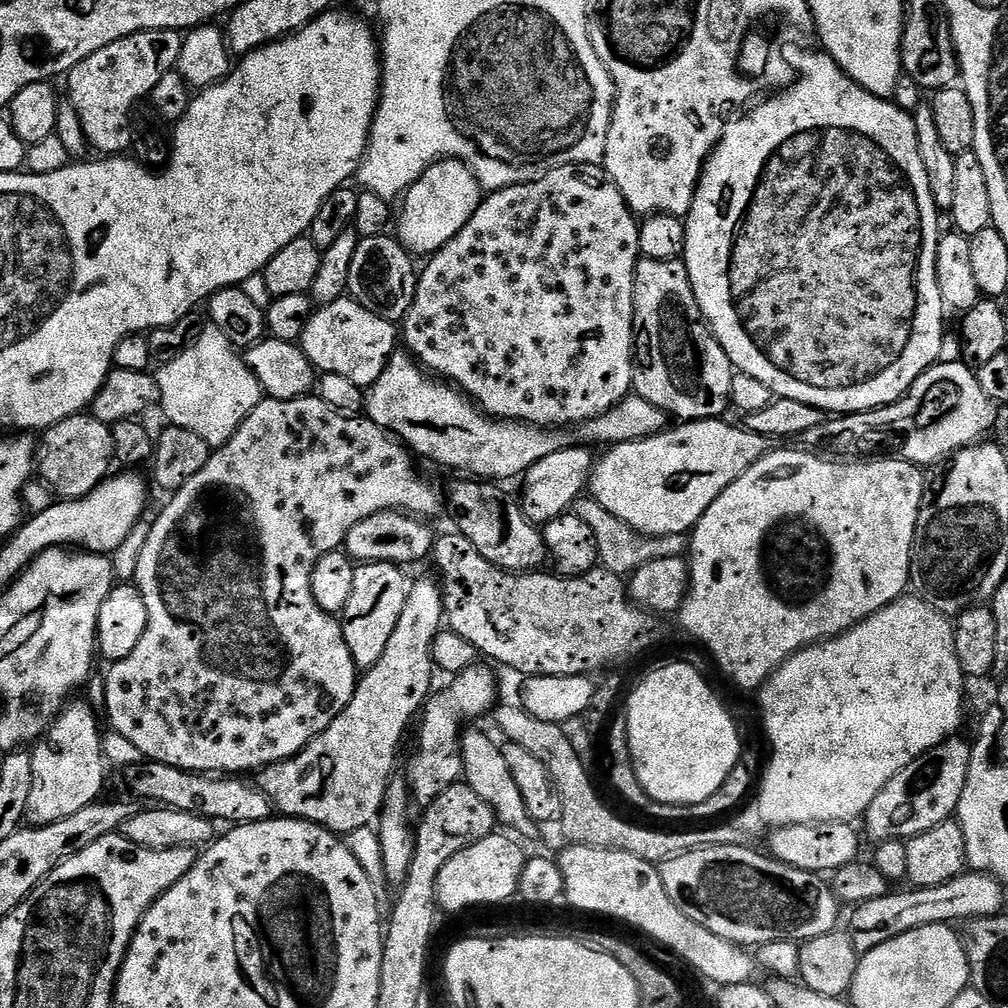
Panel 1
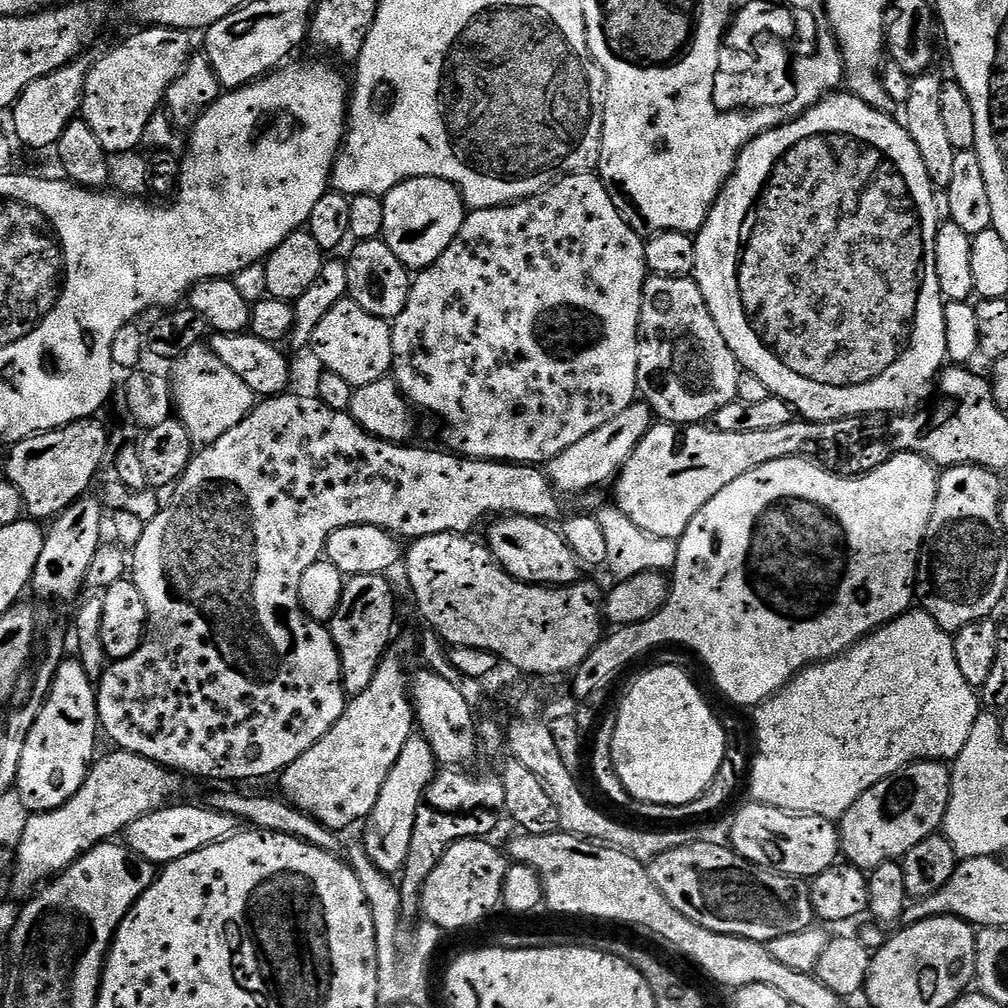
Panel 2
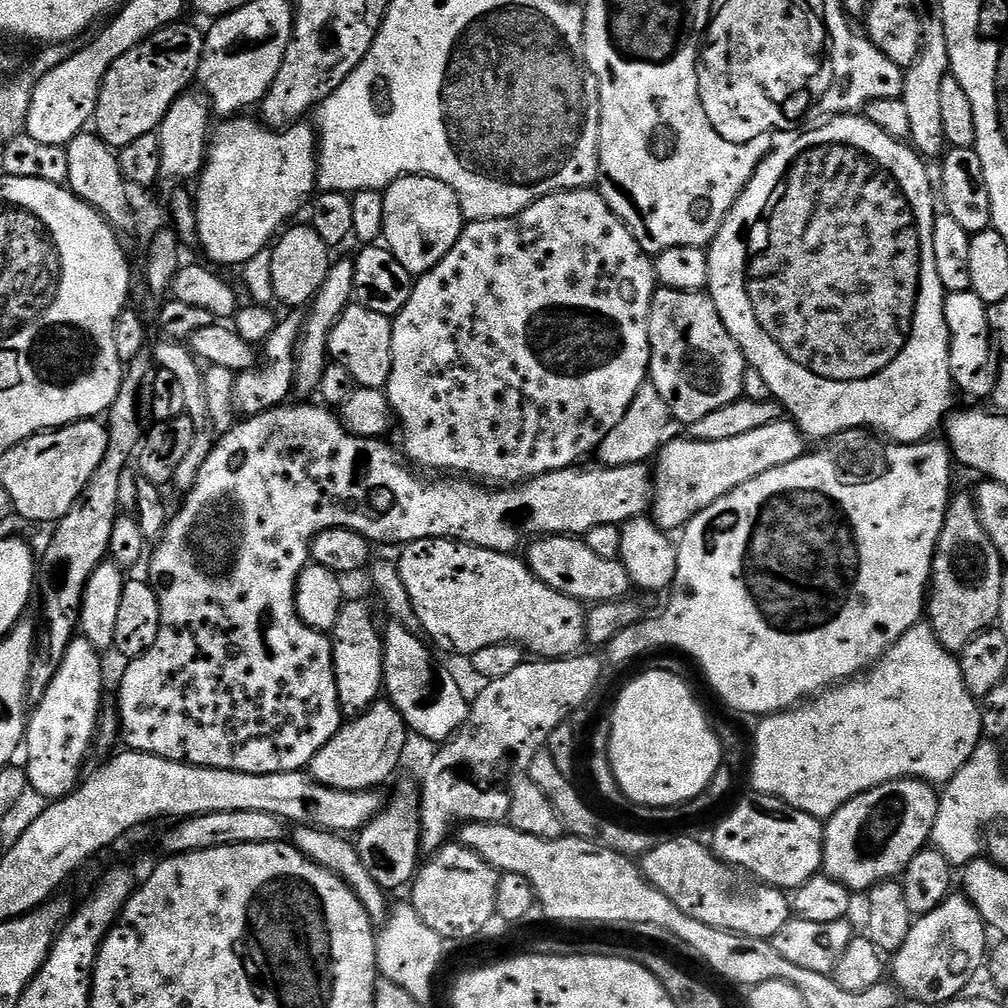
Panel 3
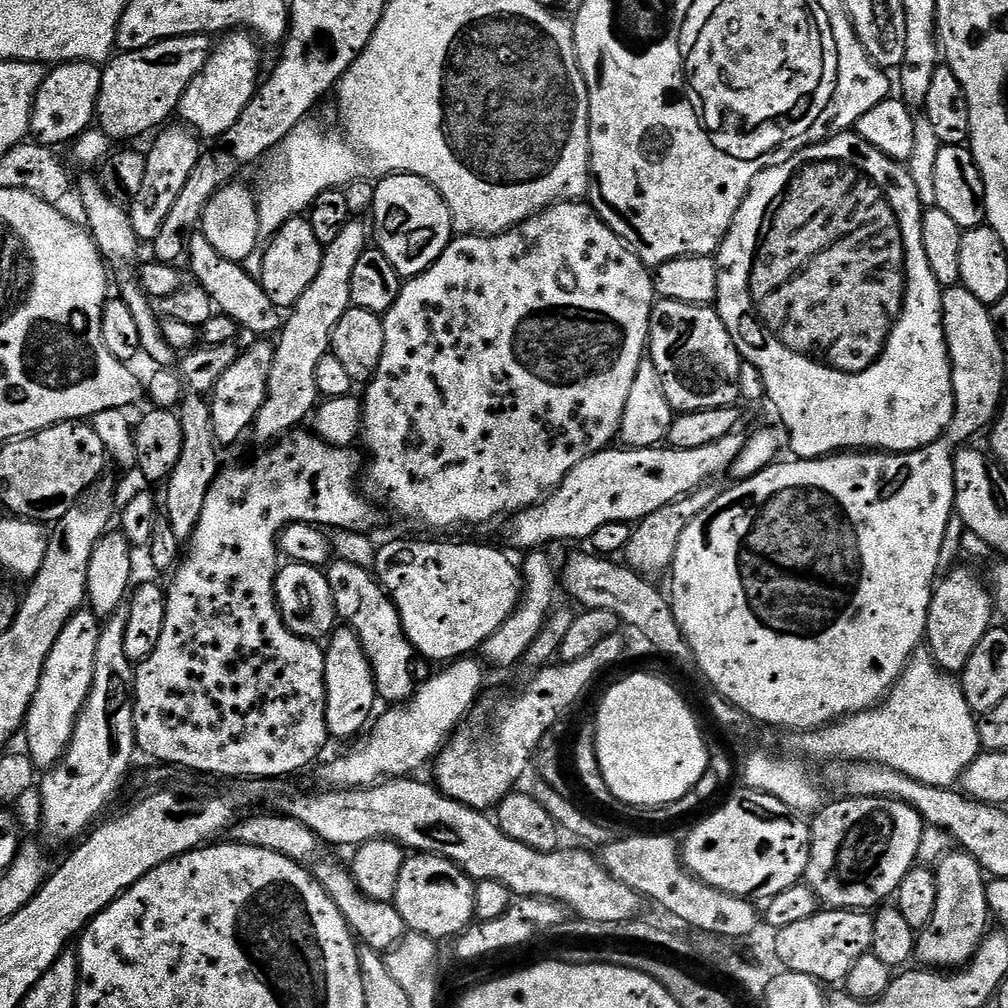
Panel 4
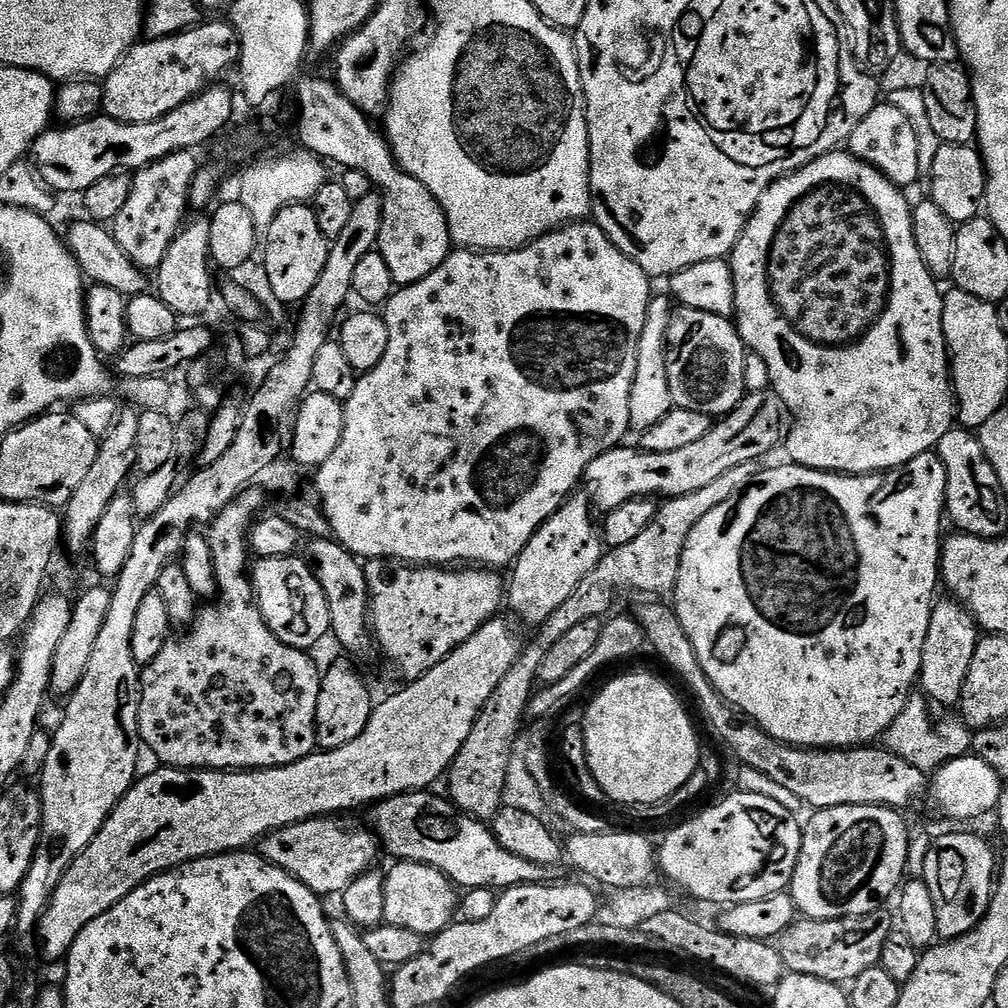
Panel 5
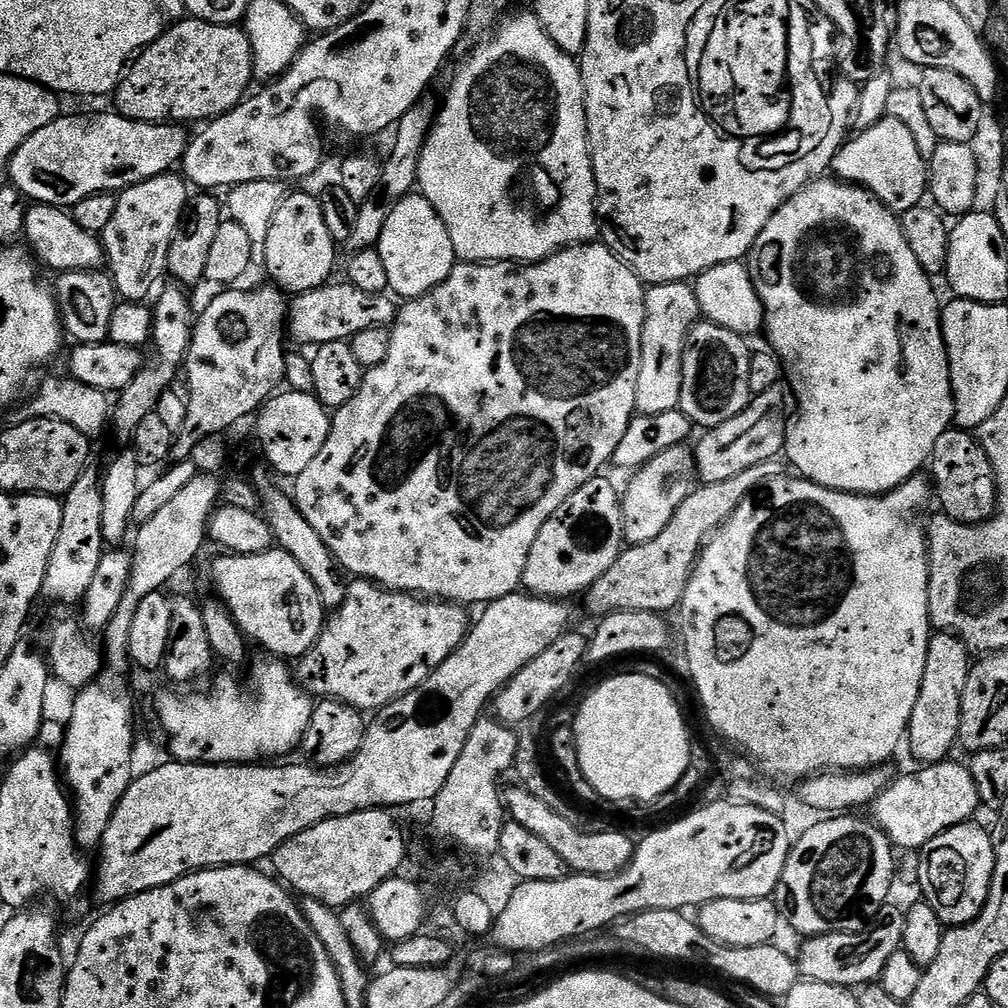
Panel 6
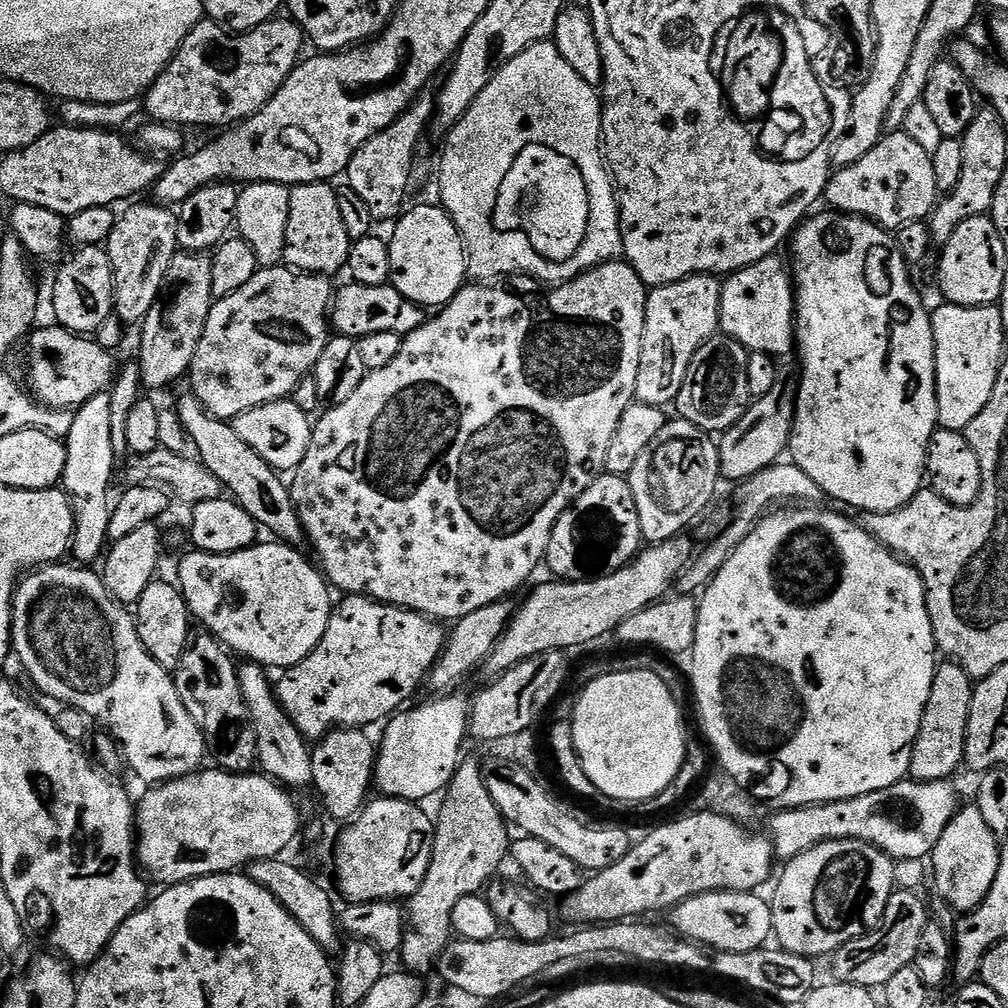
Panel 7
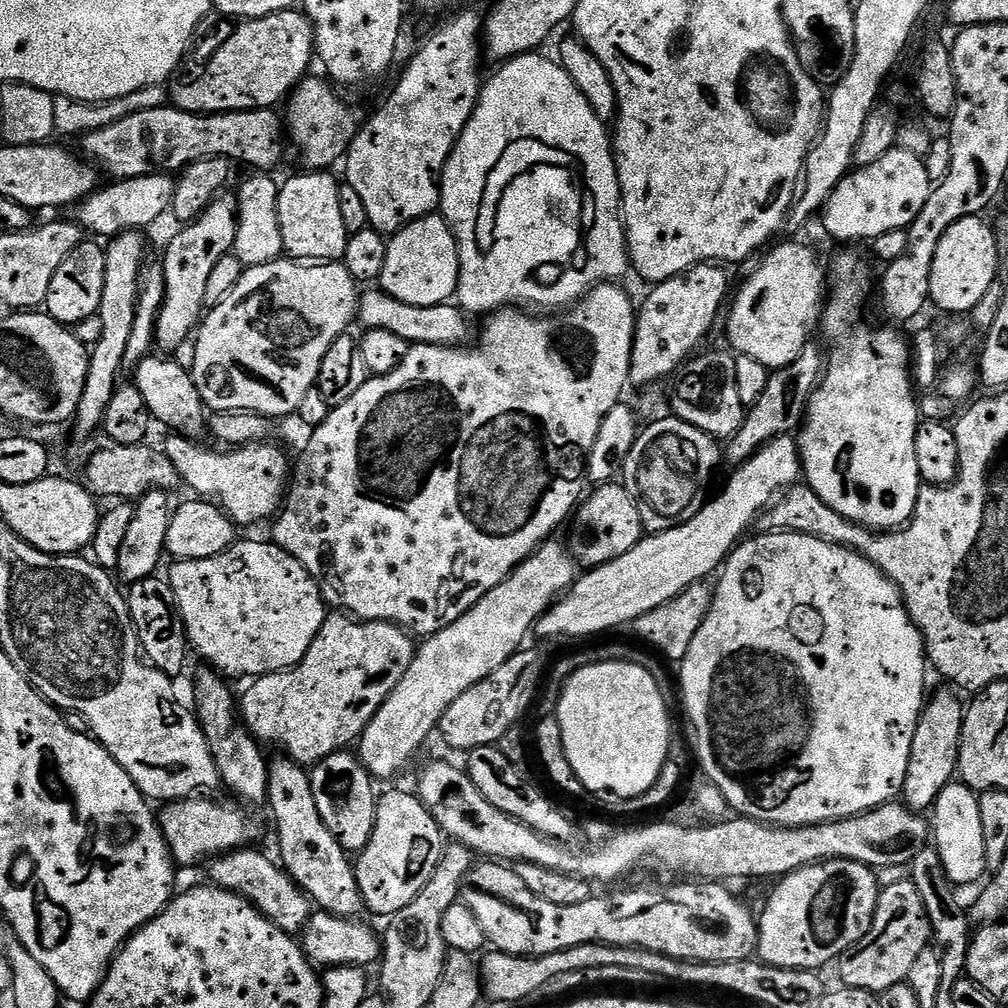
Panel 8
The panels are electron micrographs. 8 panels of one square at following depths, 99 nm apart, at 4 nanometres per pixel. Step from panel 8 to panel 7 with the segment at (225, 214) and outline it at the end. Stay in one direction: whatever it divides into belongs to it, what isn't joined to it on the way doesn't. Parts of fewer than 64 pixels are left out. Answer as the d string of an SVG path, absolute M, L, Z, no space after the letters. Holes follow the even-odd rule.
M177 251L166 270L160 297L150 306L140 332L140 382L145 389L168 388L175 380L185 379L192 367L206 318L214 303L212 294L212 257L198 252Z

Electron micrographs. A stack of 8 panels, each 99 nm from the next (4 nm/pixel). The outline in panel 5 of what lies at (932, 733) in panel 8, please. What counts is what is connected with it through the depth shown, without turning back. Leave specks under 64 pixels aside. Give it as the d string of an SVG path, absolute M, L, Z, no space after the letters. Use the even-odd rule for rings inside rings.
M951 598L942 600L933 607L930 626L926 630L918 684L919 687L924 687L923 695L935 707L937 704L940 708L955 709L960 702L962 686L966 686L966 674L970 674L970 661L974 658L974 650L982 632L967 608Z

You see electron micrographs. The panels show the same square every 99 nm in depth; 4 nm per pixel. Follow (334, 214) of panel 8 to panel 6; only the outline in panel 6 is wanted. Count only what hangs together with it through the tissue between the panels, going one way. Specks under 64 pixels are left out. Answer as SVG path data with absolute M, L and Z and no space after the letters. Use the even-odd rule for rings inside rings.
M308 192L285 195L274 214L274 222L270 222L262 253L268 276L272 279L269 281L285 294L313 291L327 285L333 279L336 251L338 245L326 227L326 218L322 218L319 199Z

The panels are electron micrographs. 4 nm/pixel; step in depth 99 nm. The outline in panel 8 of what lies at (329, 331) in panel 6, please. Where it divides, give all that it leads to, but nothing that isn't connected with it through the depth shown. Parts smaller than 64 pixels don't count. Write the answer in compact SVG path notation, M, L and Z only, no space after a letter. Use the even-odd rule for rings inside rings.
M376 288L365 291L360 298L360 302L357 305L357 319L359 323L363 323L363 327L366 330L370 329L382 329L390 330L392 334L398 335L398 338L402 338L409 344L432 344L432 345L446 345L448 347L460 346L465 343L464 340L468 336L468 320L469 317L465 315L461 309L454 304L446 303L439 304L438 306L411 306L410 303L399 302L392 295L383 290Z

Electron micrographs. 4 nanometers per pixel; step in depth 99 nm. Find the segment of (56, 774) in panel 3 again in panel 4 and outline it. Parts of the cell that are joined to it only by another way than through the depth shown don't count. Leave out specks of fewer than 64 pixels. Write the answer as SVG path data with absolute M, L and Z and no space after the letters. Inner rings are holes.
M91 610L75 612L54 642L38 682L38 690L24 718L22 736L28 739L26 751L36 763L37 769L51 770L64 759L64 751L70 746L74 726L90 694L94 682L94 654L98 650L98 638L102 627L101 617Z

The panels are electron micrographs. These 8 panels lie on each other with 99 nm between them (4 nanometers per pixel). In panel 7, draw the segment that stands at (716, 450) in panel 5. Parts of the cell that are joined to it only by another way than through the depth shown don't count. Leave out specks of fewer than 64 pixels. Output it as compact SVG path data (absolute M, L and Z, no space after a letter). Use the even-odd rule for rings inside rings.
M777 371L774 386L764 396L755 397L740 416L740 421L730 426L719 437L718 453L720 456L720 474L726 481L749 480L758 470L777 463L780 455L788 452L788 439L792 436L792 423L796 417L796 394L798 376L794 371Z

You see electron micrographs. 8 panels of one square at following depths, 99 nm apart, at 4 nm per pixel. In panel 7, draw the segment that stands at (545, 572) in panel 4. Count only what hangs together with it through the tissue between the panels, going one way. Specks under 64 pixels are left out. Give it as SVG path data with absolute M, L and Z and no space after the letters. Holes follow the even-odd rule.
M601 474L561 514L552 527L546 553L546 568L564 582L616 572L632 563L642 551L638 514L632 507L632 491L623 476Z

